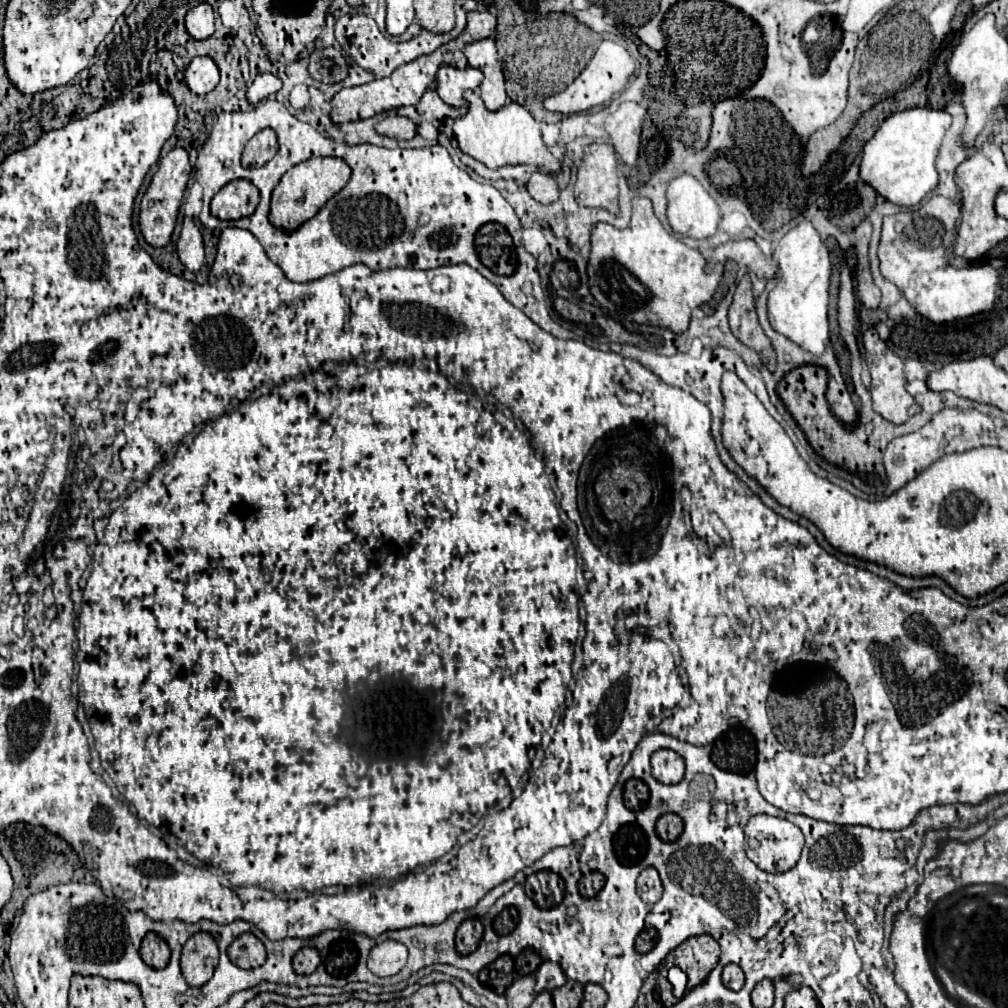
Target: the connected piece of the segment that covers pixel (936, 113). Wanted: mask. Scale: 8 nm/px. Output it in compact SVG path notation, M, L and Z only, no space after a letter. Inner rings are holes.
M912 108L894 112L880 124L876 134L864 144L860 178L866 184L870 184L884 200L896 206L910 208L920 204L920 200L938 184L934 160L950 124L952 118L942 110Z

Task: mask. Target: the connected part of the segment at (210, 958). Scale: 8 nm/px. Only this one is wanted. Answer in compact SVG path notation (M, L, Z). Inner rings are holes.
M206 932L194 934L182 948L180 968L190 986L204 986L218 964L218 946Z

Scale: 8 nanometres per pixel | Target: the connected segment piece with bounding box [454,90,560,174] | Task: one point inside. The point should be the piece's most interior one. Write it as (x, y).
(511, 136)

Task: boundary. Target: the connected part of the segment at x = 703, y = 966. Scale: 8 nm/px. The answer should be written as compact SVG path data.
M692 936L666 956L666 960L662 962L662 974L668 972L668 968L678 966L682 972L686 972L690 990L714 970L714 966L718 964L718 956L720 946L712 936Z

